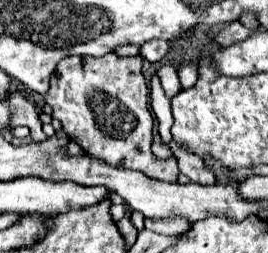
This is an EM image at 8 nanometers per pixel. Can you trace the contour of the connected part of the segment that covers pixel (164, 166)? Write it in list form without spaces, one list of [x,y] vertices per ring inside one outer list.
[[[106,53],[102,57],[66,57],[58,61],[50,75],[50,89],[44,101],[52,107],[52,117],[62,123],[62,129],[84,153],[114,167],[142,171],[152,179],[178,181],[176,157],[164,161],[154,157],[150,149],[152,115],[148,111],[148,85],[142,75],[140,57],[118,57],[116,53]]]

